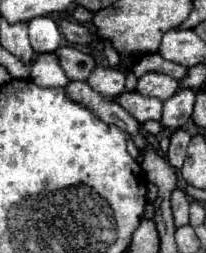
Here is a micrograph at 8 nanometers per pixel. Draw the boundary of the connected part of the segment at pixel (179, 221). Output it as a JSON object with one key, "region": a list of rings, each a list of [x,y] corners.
{"region":[[[175,190],[171,194],[171,208],[173,208],[173,218],[177,228],[189,224],[189,198],[185,196],[183,190]]]}

